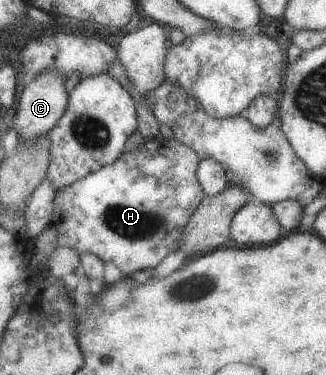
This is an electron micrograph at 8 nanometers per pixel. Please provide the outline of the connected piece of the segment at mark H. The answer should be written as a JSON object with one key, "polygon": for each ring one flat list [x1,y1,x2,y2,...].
{"polygon":[[160,137,159,139,146,141,133,151,126,151,115,163,86,175,84,178,72,183,71,186,64,187,63,190,58,191,54,201,54,217,51,223,51,227,55,228,58,232,58,244,76,249,80,255,87,252,98,255,103,261,112,263,115,267,119,268,125,277,133,277,143,270,151,270,157,267,169,253,180,249,180,243,183,242,184,229,188,226,192,215,196,213,201,202,207,196,198,178,198,169,201,162,200,155,192,147,186,146,175,138,168,141]]}

